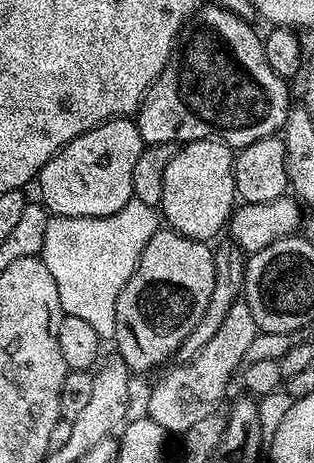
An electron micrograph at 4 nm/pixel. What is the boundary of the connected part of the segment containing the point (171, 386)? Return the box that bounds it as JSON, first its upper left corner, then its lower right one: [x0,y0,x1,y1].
[146,299,260,435]

